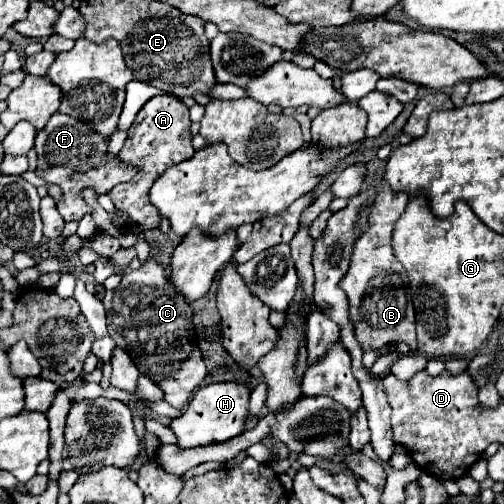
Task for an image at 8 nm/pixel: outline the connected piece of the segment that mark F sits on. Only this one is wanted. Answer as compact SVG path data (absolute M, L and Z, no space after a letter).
M56 112L48 124L36 136L36 152L38 152L38 168L36 174L46 180L46 184L56 184L62 190L62 198L58 200L58 212L66 222L82 220L84 214L92 214L92 208L82 200L82 190L92 188L96 194L106 194L114 188L114 184L128 182L136 174L136 168L128 168L128 164L120 164L118 156L108 154L108 136L94 132L82 120Z

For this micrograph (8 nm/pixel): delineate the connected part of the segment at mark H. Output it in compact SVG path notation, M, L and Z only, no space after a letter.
M214 382L214 384L198 388L192 402L188 404L188 410L180 418L174 418L170 424L170 428L178 436L178 446L180 448L194 448L200 444L224 442L224 440L238 436L240 432L246 430L248 404L250 404L248 384Z

